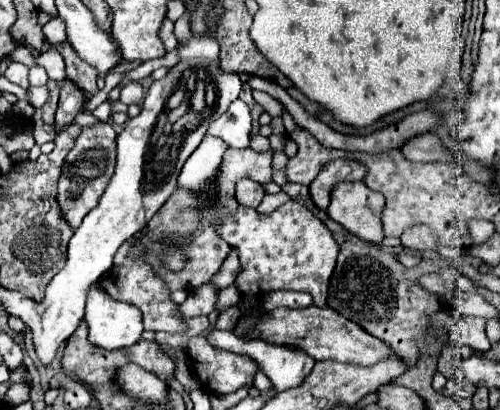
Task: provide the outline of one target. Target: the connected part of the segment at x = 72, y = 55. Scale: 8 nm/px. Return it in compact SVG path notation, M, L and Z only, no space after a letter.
M64 42L62 46L58 46L56 50L62 54L62 58L64 58L64 62L66 62L66 78L72 80L72 82L76 82L76 86L78 86L80 90L84 90L86 100L88 100L88 96L96 94L96 92L98 92L98 86L96 86L98 72L96 72L90 64L86 64L86 62L72 50L72 46L70 46L68 42Z

